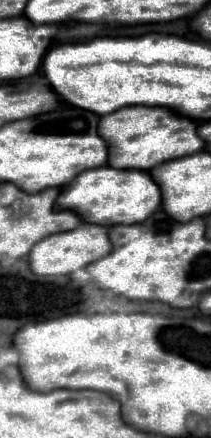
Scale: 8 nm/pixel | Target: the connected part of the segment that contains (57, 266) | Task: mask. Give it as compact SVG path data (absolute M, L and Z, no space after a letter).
M83 222L75 230L51 234L51 236L43 238L41 242L37 242L33 246L33 250L29 252L29 266L39 276L61 276L61 274L71 274L73 270L83 268L111 252L113 252L113 246L111 246L107 228L105 226L89 226L87 222Z

